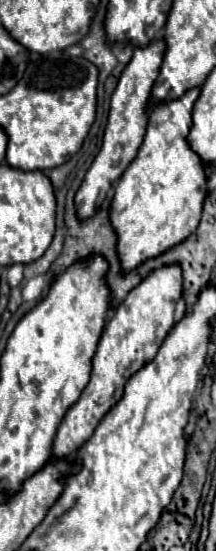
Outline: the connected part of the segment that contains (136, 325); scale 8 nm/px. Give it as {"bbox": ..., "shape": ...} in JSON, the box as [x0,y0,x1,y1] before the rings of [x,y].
{"bbox":[53,265,181,459],"shape":[[[169,265],[145,277],[141,285],[137,285],[127,295],[127,299],[115,309],[97,345],[97,353],[93,357],[91,381],[83,389],[79,401],[69,407],[57,429],[53,441],[53,457],[67,459],[69,455],[75,455],[83,447],[83,443],[93,435],[101,417],[123,397],[123,387],[127,379],[133,373],[137,373],[143,365],[155,359],[163,339],[175,325],[173,315],[179,299],[181,299],[181,269],[179,265]]]}

